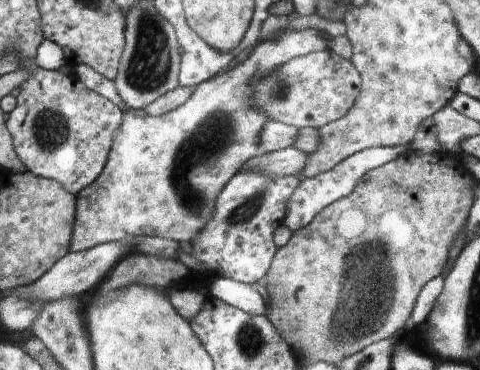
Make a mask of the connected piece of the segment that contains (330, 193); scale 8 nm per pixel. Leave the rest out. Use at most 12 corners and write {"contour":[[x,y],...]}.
{"contour":[[363,149],[330,171],[303,177],[288,200],[285,226],[307,227],[351,195],[365,174],[408,152]]}

